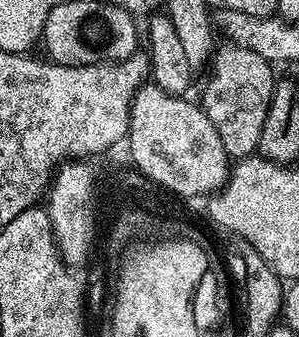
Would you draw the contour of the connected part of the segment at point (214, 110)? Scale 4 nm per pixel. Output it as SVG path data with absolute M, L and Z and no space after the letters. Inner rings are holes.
M229 44L219 45L214 50L209 70L200 99L201 108L208 120L212 120L212 128L220 132L220 144L224 144L231 159L249 158L258 148L260 128L264 128L264 116L268 116L276 74L270 71L273 70L271 63L256 56L256 52Z

